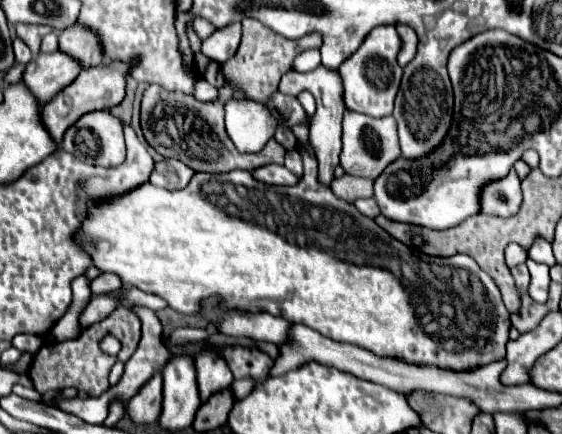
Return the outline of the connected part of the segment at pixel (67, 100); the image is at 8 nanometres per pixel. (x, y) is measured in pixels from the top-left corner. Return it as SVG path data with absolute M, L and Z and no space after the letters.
M110 63L106 67L92 67L92 69L82 69L80 75L68 85L64 87L50 103L46 103L42 107L42 123L46 127L46 131L50 131L50 137L54 139L56 145L60 145L62 137L64 137L64 131L78 121L78 117L82 117L84 113L92 111L92 109L106 109L106 107L114 107L118 105L122 99L124 99L124 89L126 89L126 83L124 83L124 77L128 73L130 65L126 63Z

